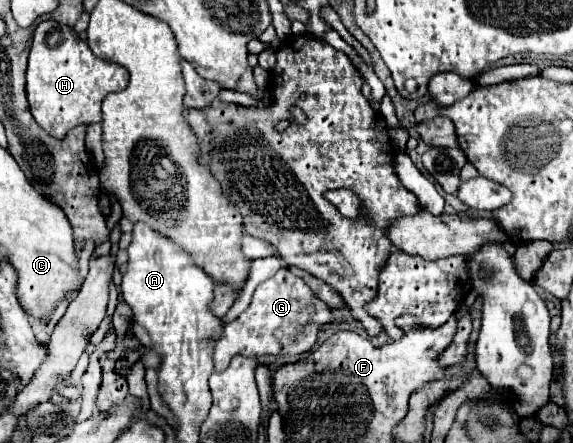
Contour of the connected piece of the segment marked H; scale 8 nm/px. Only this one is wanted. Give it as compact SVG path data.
M44 20L34 30L34 40L28 56L26 94L34 120L54 138L62 138L78 124L102 120L102 100L110 92L120 92L128 86L128 70L100 60L92 54L84 40L74 38L74 30L60 26L54 20Z

